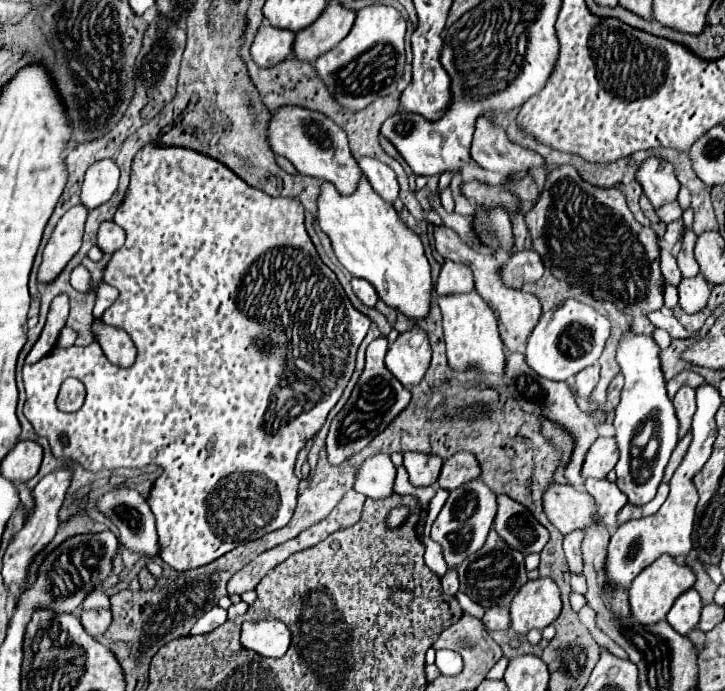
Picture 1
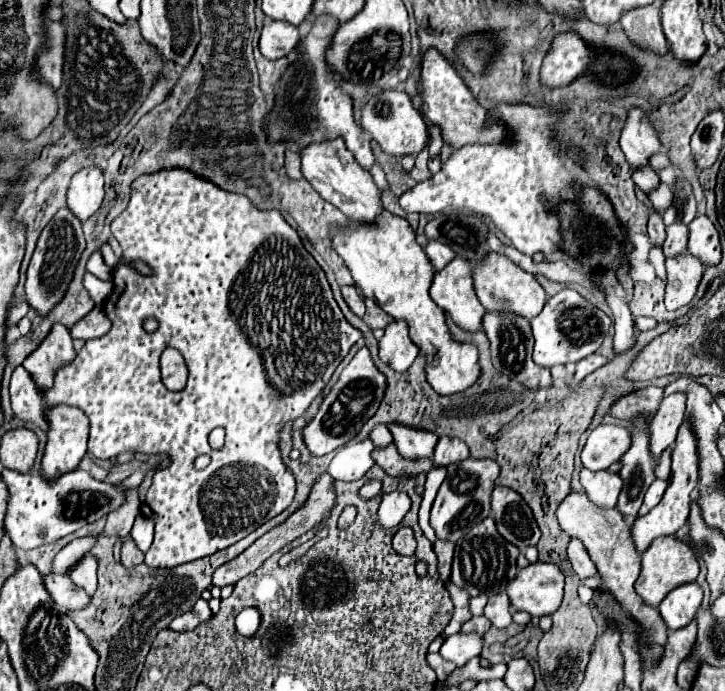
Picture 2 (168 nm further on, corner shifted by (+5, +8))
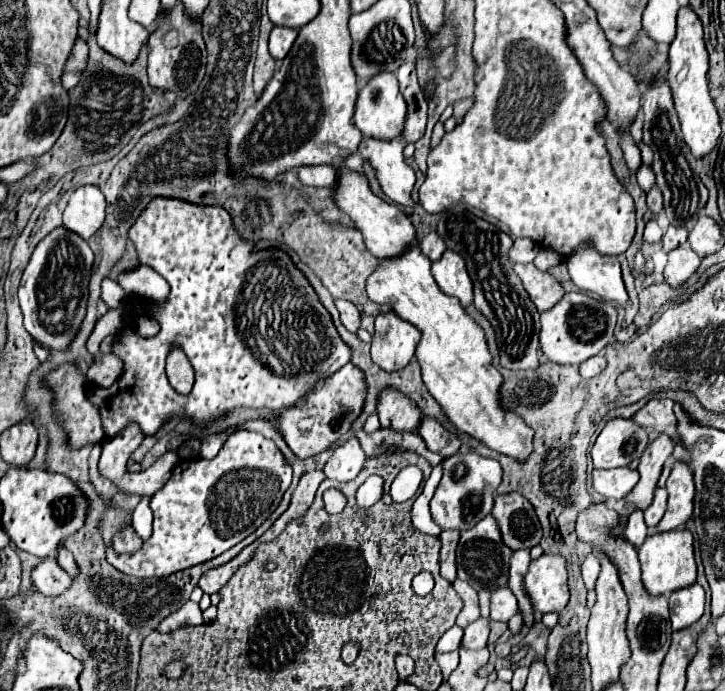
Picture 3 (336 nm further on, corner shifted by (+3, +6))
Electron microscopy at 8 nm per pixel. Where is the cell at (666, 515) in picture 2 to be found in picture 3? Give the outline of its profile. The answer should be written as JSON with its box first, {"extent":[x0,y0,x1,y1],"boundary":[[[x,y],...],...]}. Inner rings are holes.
{"extent":[653,462,695,532],"boundary":[[[675,462],[671,476],[667,480],[667,512],[663,514],[661,522],[653,528],[653,532],[667,532],[683,526],[691,514],[693,514],[693,496],[695,496],[695,484],[693,484],[693,472],[687,462]]]}

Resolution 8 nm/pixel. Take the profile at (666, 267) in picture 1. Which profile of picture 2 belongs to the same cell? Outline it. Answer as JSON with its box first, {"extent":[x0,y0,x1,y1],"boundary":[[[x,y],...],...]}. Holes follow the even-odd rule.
{"extent":[649,212,665,246],"boundary":[[[651,212],[651,216],[649,216],[649,236],[651,236],[653,246],[663,246],[665,224],[663,224],[663,214],[661,212]]]}

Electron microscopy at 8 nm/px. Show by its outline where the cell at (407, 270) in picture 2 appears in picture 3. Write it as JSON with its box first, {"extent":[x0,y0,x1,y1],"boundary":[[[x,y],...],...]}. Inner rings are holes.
{"extent":[367,242,533,460],"boundary":[[[417,242],[393,258],[379,260],[379,266],[371,278],[367,278],[367,296],[377,304],[389,304],[399,318],[419,326],[421,340],[415,358],[421,364],[427,390],[441,404],[449,420],[491,450],[509,454],[515,460],[525,460],[533,450],[533,430],[517,414],[505,412],[499,406],[497,390],[503,376],[491,364],[485,334],[479,324],[465,314],[457,298],[439,290],[431,274],[431,260],[421,254]]]}

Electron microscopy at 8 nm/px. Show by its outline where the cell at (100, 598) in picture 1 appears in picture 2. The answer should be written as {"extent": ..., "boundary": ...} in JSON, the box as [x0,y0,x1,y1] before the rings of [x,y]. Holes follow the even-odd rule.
{"extent":[69,556,97,596],"boundary":[[[93,556],[83,558],[73,566],[73,570],[69,572],[69,578],[91,596],[97,588],[97,560]]]}

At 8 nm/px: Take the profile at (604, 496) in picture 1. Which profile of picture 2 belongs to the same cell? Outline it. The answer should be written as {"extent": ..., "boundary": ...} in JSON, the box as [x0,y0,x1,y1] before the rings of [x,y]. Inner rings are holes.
{"extent":[581,468,623,508],"boundary":[[[587,468],[581,470],[581,484],[583,484],[587,496],[603,508],[615,508],[621,486],[623,486],[619,474],[613,474],[607,470],[593,472]]]}

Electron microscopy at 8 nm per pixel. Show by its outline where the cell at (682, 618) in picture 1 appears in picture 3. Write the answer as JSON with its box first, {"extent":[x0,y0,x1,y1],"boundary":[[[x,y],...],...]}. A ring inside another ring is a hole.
{"extent":[669,584,705,630],"boundary":[[[699,584],[675,590],[669,596],[669,612],[673,630],[683,630],[695,624],[705,610],[705,590]]]}

